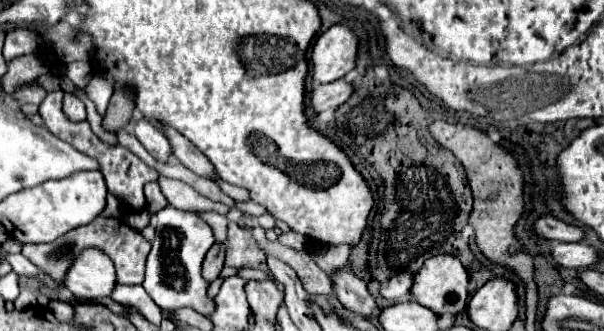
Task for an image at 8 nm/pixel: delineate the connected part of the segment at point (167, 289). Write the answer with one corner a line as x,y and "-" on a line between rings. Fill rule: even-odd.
172,205
156,213
156,239
146,261
146,279
142,287
162,307
192,307
202,315
208,315
214,307
212,299
206,297
208,283
202,279
202,261
206,251
214,245
212,229
190,211
174,209

